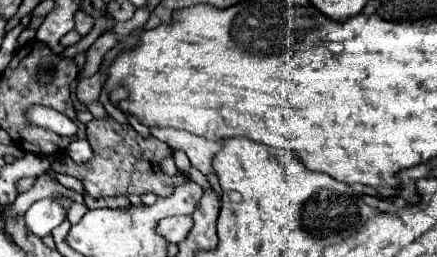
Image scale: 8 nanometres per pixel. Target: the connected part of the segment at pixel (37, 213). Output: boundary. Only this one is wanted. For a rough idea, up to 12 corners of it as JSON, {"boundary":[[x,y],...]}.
{"boundary":[[41,199],[25,213],[27,229],[49,235],[67,219],[55,199]]}

